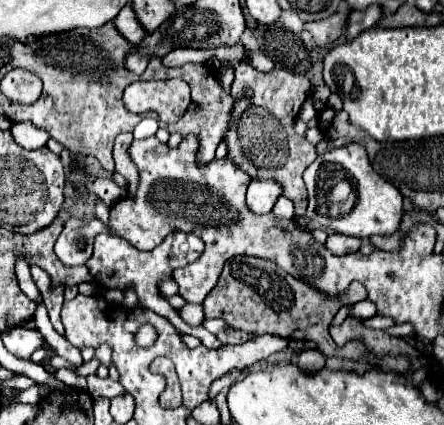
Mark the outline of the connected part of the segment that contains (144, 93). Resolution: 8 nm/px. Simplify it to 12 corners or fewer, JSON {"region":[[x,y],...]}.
{"region":[[182,79],[140,81],[124,91],[132,113],[178,121],[188,109]]}

